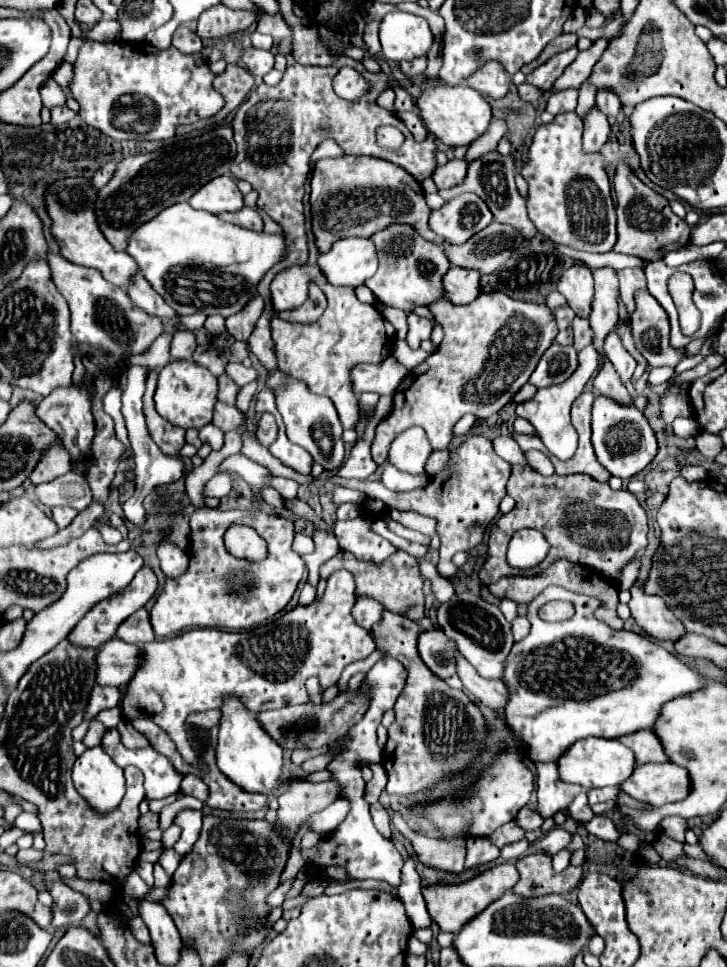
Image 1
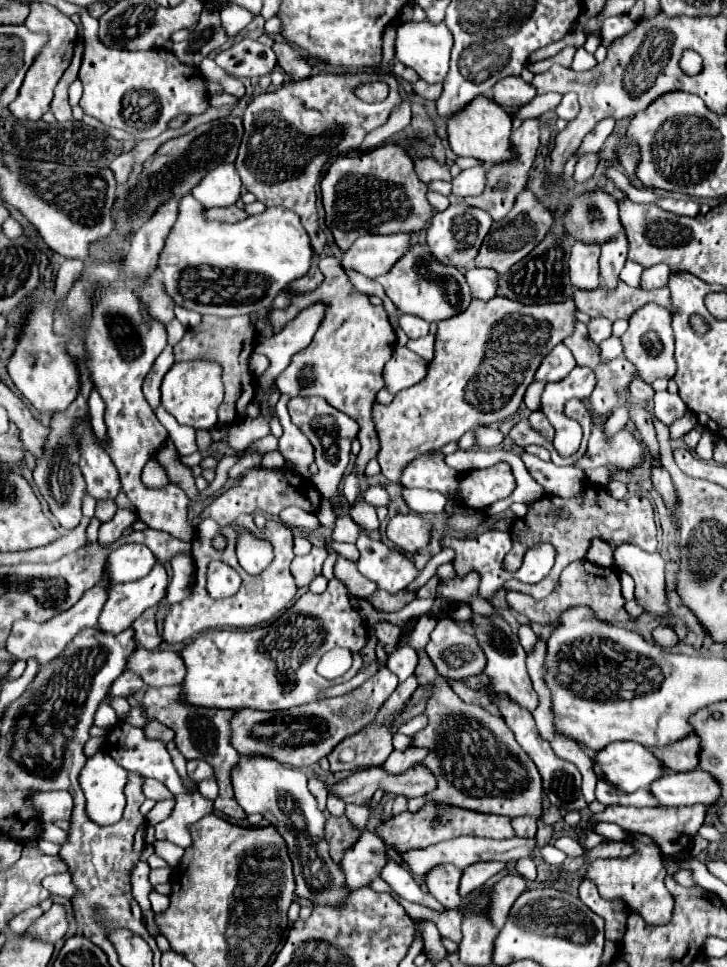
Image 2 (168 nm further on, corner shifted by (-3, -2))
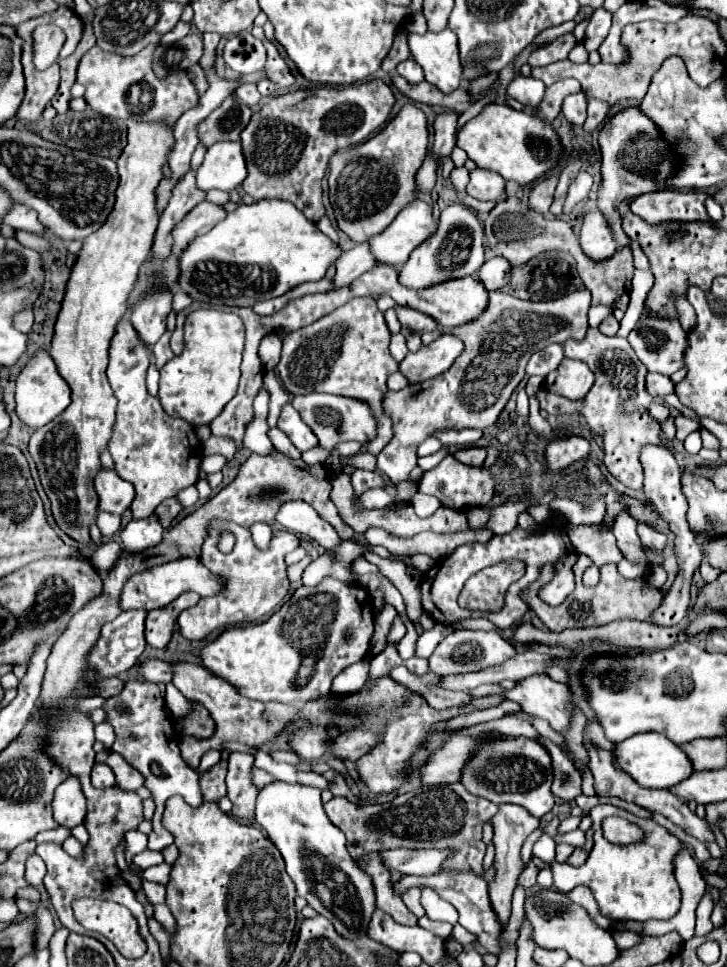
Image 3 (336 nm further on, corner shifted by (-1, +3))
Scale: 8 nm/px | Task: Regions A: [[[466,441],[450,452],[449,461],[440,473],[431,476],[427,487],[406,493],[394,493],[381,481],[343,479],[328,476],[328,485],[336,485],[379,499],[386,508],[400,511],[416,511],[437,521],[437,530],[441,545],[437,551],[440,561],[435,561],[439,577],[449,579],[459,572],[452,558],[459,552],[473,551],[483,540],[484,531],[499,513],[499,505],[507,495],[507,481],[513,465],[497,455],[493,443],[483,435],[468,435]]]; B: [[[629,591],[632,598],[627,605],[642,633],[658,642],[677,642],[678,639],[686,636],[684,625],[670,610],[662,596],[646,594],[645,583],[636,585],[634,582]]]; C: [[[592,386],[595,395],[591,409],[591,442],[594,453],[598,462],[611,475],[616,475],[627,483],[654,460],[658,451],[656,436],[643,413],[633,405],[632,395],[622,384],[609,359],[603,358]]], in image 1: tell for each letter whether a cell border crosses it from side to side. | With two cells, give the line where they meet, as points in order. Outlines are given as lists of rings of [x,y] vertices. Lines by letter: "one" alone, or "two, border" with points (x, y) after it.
A: one
B: one
C: two, border (595, 395), (598, 393), (625, 405), (632, 404)

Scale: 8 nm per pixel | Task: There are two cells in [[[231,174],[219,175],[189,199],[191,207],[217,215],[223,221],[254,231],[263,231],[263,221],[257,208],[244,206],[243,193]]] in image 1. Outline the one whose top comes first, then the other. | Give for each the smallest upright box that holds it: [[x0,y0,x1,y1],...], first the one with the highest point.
[[189,174,244,215],[218,207,263,231]]

